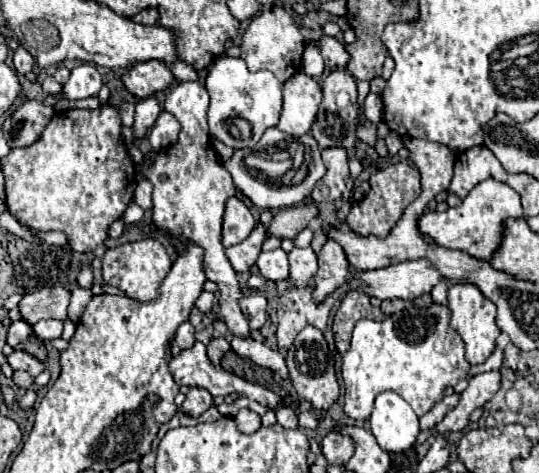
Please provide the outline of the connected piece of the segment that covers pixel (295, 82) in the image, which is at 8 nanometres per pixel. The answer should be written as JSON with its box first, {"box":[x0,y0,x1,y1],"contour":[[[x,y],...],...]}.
{"box":[277,72,321,136],"contour":[[[305,72],[293,74],[283,84],[283,112],[277,128],[291,136],[309,134],[321,102],[321,86]]]}

